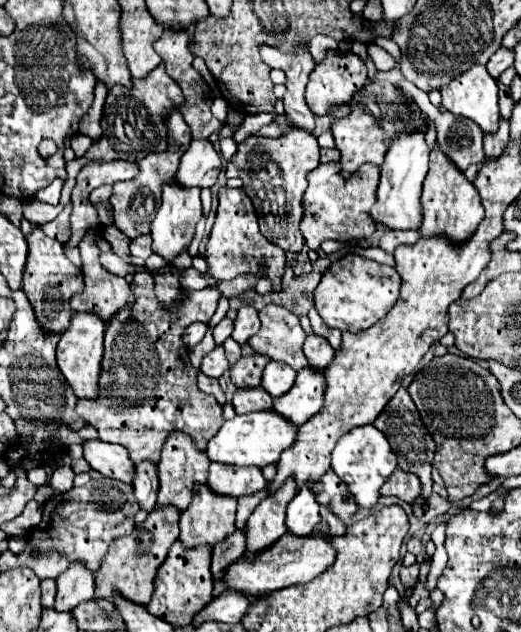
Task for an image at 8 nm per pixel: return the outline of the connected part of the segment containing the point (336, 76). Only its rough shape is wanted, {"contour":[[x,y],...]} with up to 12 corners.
{"contour":[[326,50],[310,72],[306,102],[314,114],[348,104],[366,84],[352,50]]}

